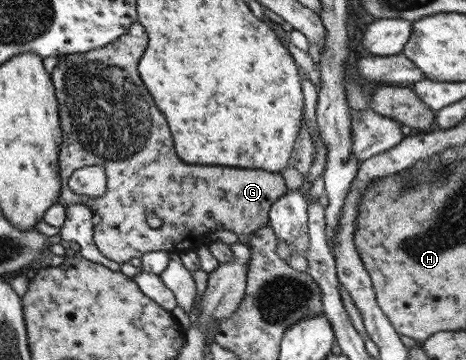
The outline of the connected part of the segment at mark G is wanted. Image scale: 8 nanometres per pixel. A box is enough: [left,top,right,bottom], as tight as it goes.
[49,22,287,264]

